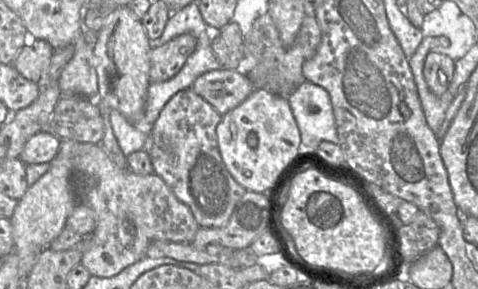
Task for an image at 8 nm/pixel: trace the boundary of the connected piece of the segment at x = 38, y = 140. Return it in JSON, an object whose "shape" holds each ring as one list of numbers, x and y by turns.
{"shape":[[42,130,31,136,25,143,20,155,23,163,51,163,57,155,61,139,50,130]]}

